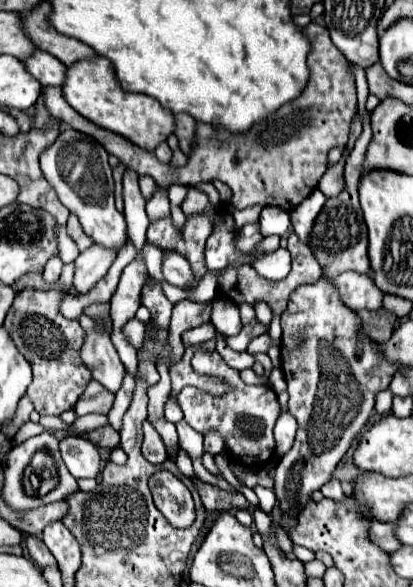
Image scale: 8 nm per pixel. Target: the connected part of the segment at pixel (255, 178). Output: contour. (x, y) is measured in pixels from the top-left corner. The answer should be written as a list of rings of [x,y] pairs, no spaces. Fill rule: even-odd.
[[[310,22],[304,28],[304,34],[312,42],[312,52],[308,56],[310,82],[304,88],[302,96],[294,102],[282,106],[268,120],[252,126],[246,134],[228,134],[224,128],[214,128],[210,124],[198,122],[196,140],[192,146],[192,154],[188,156],[188,164],[184,168],[172,170],[168,164],[162,164],[154,152],[142,150],[140,146],[120,138],[120,134],[112,134],[88,122],[84,116],[76,114],[68,102],[64,102],[62,88],[44,88],[46,108],[52,116],[68,122],[74,130],[80,130],[92,138],[96,138],[108,154],[114,154],[126,168],[134,170],[138,176],[152,176],[156,184],[196,184],[204,182],[204,178],[218,178],[228,184],[234,192],[232,206],[244,210],[252,204],[262,206],[278,206],[284,210],[294,210],[312,190],[318,186],[318,180],[326,172],[326,156],[334,146],[346,146],[350,122],[356,110],[356,84],[350,62],[344,54],[332,44],[326,28]]]

